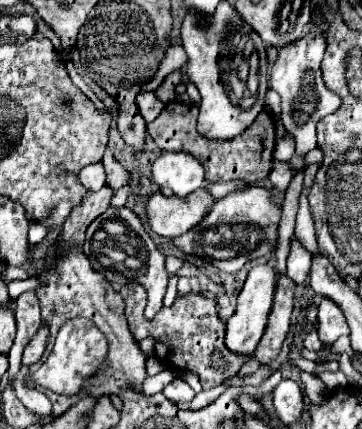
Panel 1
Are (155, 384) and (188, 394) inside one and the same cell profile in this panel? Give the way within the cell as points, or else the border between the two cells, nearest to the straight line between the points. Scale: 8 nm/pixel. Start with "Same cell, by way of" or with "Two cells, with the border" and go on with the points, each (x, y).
Two cells, with the border (162, 393), (164, 391), (164, 388), (169, 383), (171, 383), (171, 381), (175, 377)

